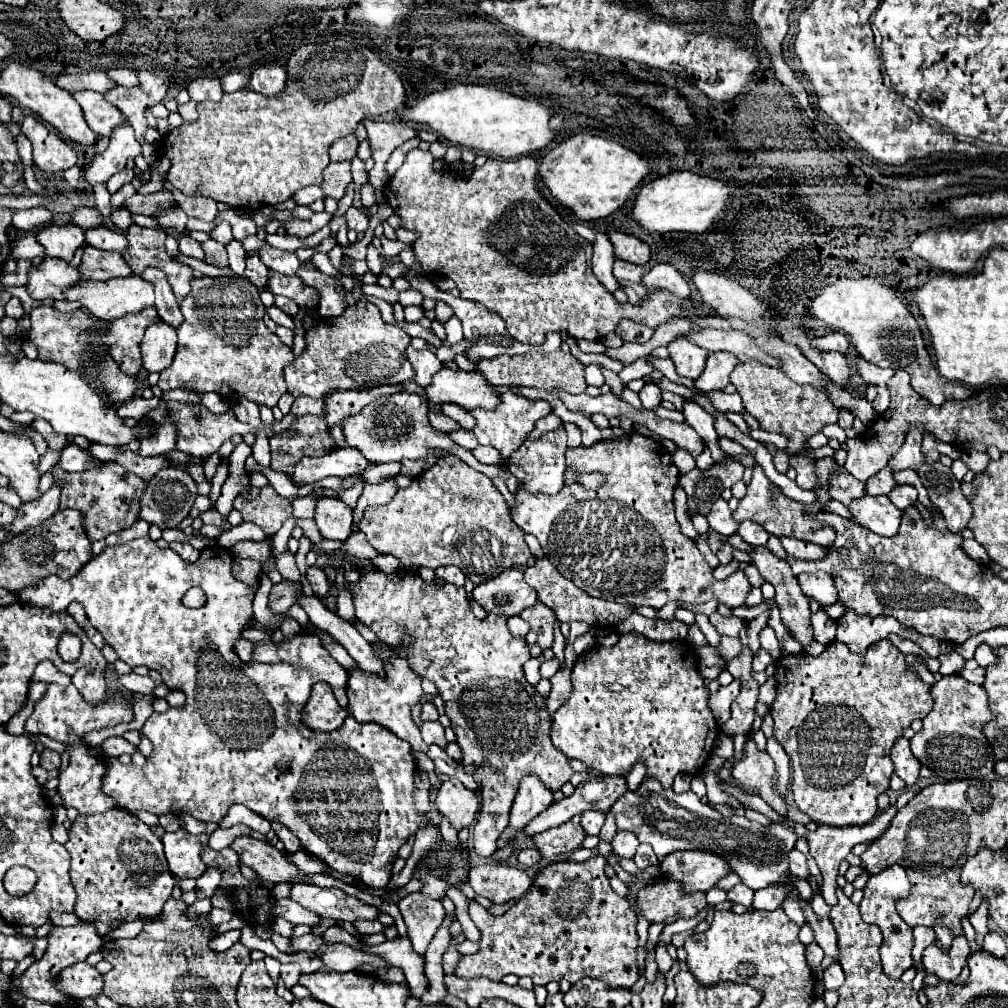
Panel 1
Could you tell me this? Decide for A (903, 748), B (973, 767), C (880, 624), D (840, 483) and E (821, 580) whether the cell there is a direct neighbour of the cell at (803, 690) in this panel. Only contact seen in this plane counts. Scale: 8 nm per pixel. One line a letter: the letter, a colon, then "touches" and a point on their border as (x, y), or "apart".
A: touches (890, 751)
B: touches (933, 702)
C: touches (858, 653)
D: apart
E: apart

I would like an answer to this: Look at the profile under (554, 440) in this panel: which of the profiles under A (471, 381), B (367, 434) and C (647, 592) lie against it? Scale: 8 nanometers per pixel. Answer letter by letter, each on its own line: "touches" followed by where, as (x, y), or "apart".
A: apart
B: touches (509, 468)
C: touches (540, 493)

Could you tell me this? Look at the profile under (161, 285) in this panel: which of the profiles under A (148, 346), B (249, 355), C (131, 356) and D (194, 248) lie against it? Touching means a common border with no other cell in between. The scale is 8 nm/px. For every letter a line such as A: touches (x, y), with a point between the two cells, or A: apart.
A: touches (168, 323)
B: touches (181, 313)
C: touches (156, 313)
D: apart

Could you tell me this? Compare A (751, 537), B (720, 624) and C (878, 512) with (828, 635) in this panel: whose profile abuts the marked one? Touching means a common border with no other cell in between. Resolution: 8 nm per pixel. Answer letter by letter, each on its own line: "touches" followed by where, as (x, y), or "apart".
A: apart
B: apart
C: apart

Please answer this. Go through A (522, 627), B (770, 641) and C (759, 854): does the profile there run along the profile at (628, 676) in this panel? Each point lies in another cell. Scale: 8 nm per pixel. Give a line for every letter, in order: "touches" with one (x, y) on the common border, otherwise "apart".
A: apart
B: apart
C: touches (659, 782)

